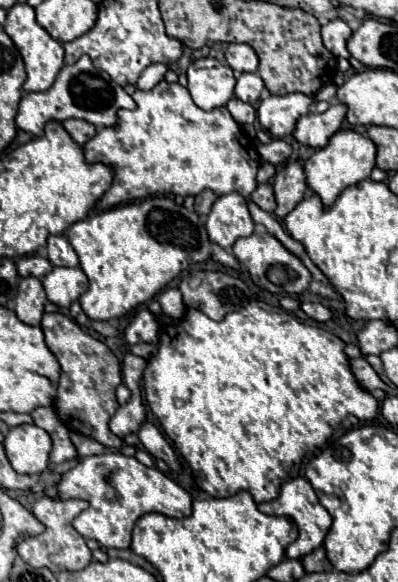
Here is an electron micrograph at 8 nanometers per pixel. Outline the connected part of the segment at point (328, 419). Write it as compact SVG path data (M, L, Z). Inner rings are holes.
M259 300L249 302L245 308L241 308L237 312L229 312L221 322L211 320L209 316L205 316L203 312L199 312L195 308L187 308L183 318L179 318L171 324L161 324L159 348L147 362L147 368L143 372L143 388L145 388L145 398L147 398L151 412L157 416L161 428L165 430L167 438L173 442L177 452L189 462L199 488L205 490L213 498L227 498L227 496L237 494L239 490L247 490L247 492L251 492L251 496L257 504L275 500L279 496L281 484L291 480L297 474L297 470L307 454L325 446L327 438L333 434L333 430L339 426L339 422L343 418L353 414L359 420L373 420L379 410L379 402L371 396L371 392L363 390L357 384L357 380L349 368L349 358L345 354L345 342L341 338L337 338L335 334L331 334L319 326L303 324L289 312L269 306L265 302L259 302Z

